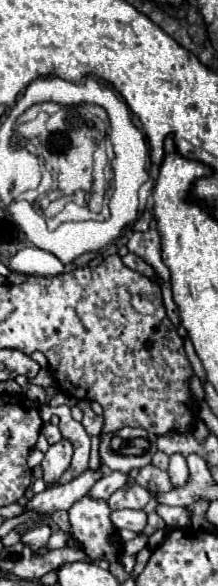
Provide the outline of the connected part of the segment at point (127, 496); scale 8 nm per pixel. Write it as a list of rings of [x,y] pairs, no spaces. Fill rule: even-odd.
[[[138,483],[126,487],[126,489],[120,489],[116,491],[110,499],[108,499],[108,505],[112,509],[144,509],[146,503],[152,499],[150,491],[140,487]]]

